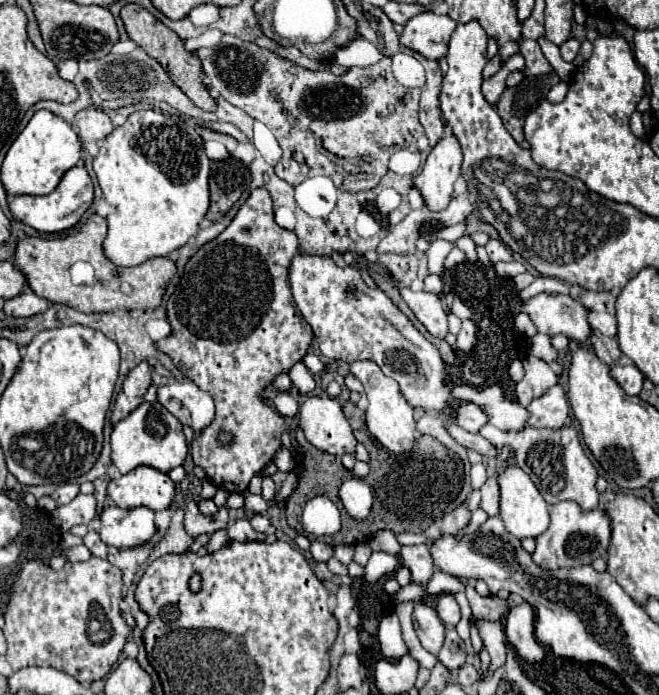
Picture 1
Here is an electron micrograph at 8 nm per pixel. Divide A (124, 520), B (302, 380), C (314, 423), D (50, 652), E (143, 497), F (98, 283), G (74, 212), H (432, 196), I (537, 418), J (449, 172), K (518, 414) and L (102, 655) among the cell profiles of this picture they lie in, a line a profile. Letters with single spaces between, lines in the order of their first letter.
A
B
C
D L
E
F
G
H J
I
K

